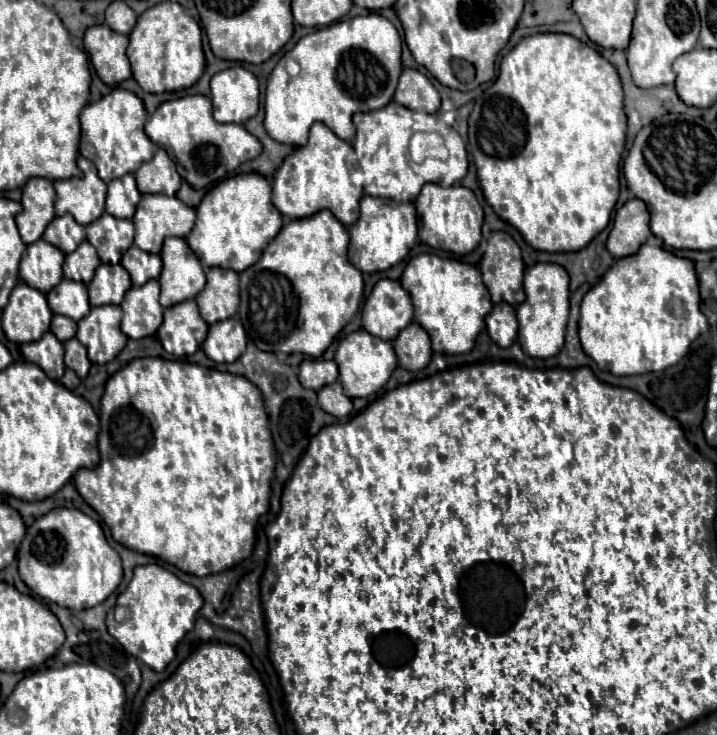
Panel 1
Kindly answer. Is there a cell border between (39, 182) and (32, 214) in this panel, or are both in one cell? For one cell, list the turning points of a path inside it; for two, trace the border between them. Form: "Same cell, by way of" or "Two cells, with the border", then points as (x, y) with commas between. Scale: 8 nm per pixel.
Same cell, by way of (32, 186), (25, 199)

